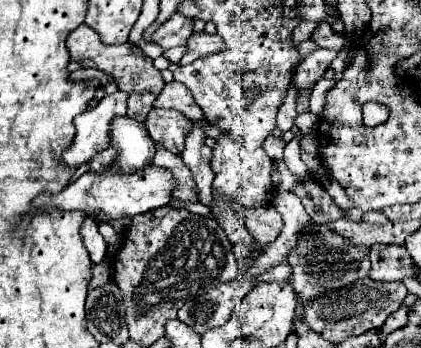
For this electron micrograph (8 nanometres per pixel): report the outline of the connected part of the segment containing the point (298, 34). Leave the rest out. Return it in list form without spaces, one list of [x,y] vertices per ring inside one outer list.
[[[301,21],[301,23],[293,29],[293,37],[291,37],[293,45],[297,47],[297,45],[303,43],[305,39],[309,39],[309,35],[311,35],[313,29],[315,29],[315,25],[317,25],[317,21]]]

